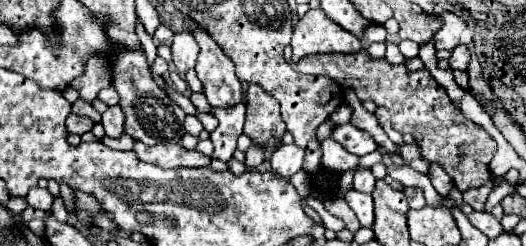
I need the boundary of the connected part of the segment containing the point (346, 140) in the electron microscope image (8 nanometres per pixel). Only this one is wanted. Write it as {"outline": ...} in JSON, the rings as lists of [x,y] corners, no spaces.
{"outline":[[[353,124],[335,126],[331,138],[337,140],[347,152],[353,152],[355,156],[365,156],[365,154],[377,150],[377,144],[373,142],[373,138],[367,132],[355,128]]]}

